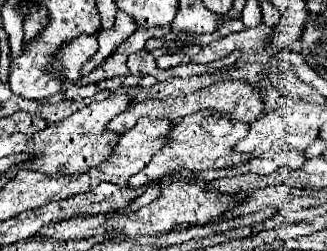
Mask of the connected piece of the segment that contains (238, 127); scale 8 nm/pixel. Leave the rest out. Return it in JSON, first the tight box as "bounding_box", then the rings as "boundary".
{"bounding_box":[128,110,248,188],"boundary":[[[204,110],[202,114],[190,114],[190,118],[182,118],[182,122],[178,122],[178,126],[174,126],[172,132],[168,134],[168,138],[170,138],[168,144],[152,156],[152,160],[148,162],[148,166],[144,170],[130,176],[128,182],[134,188],[138,188],[150,180],[160,180],[166,174],[180,170],[180,168],[202,172],[208,168],[228,168],[228,166],[242,164],[246,154],[238,154],[234,150],[234,146],[238,140],[242,140],[246,136],[248,122],[234,122],[234,118],[230,118],[228,114],[220,114],[216,118],[212,118],[208,114],[214,114],[214,110]]]}

